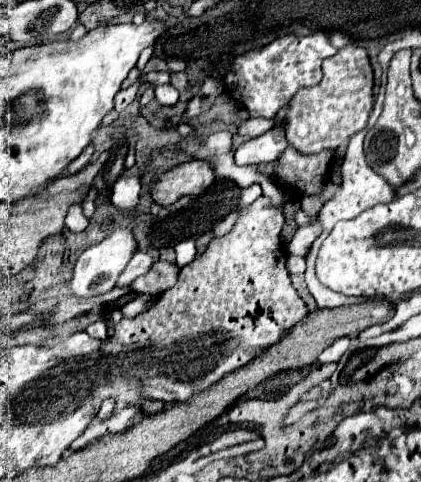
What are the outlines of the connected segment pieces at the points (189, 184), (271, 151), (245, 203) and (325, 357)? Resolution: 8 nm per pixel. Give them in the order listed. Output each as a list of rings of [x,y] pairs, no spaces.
[[[191,159],[167,171],[151,187],[151,197],[157,205],[167,207],[183,195],[201,195],[215,181],[213,167],[203,159]]]
[[[271,129],[259,137],[253,137],[249,141],[243,141],[235,149],[235,163],[237,165],[255,165],[255,163],[267,163],[279,157],[279,153],[287,147],[285,129]]]
[[[251,185],[251,187],[243,189],[243,193],[241,193],[241,197],[239,197],[239,209],[249,207],[249,205],[256,199],[259,199],[259,197],[261,197],[261,187],[259,187],[259,185]]]
[[[341,337],[341,339],[337,339],[331,347],[327,347],[321,355],[319,355],[319,363],[337,363],[341,357],[343,357],[343,353],[349,349],[349,337]]]

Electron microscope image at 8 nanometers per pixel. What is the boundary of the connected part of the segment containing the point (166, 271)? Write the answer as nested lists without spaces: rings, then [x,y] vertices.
[[[157,261],[155,267],[147,271],[147,275],[141,275],[139,279],[131,283],[131,291],[147,293],[147,295],[161,295],[163,291],[167,291],[169,287],[177,283],[177,275],[179,275],[177,265],[167,263],[167,261]]]

